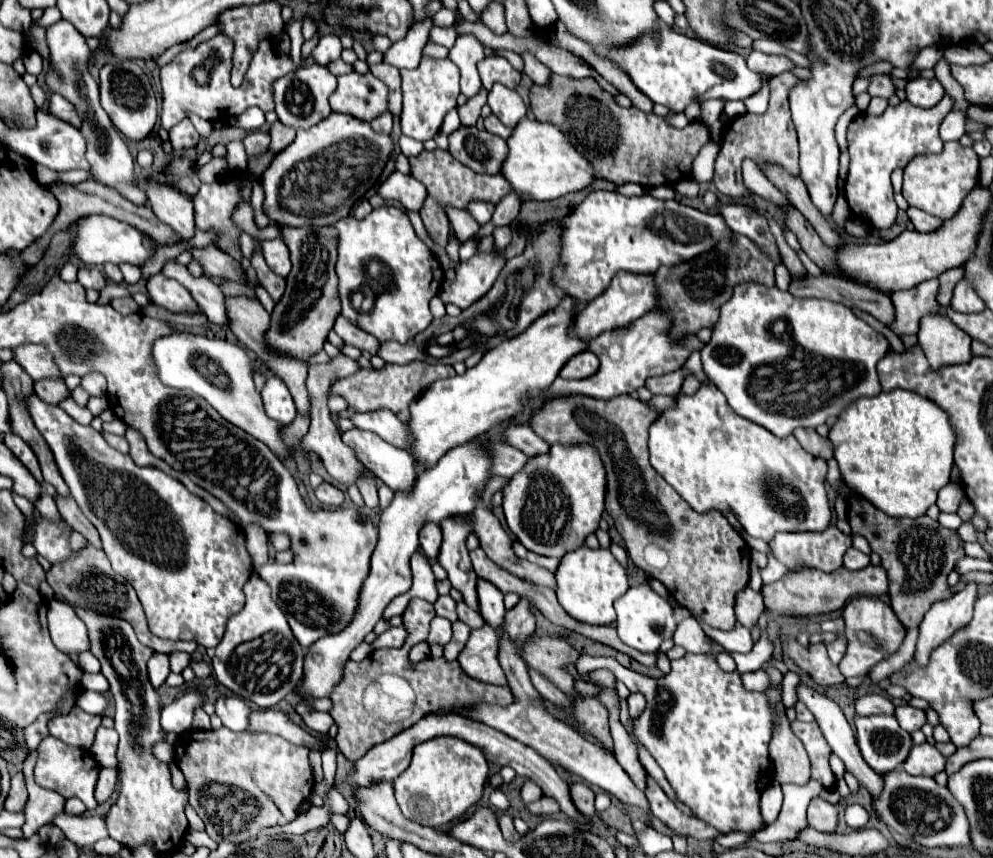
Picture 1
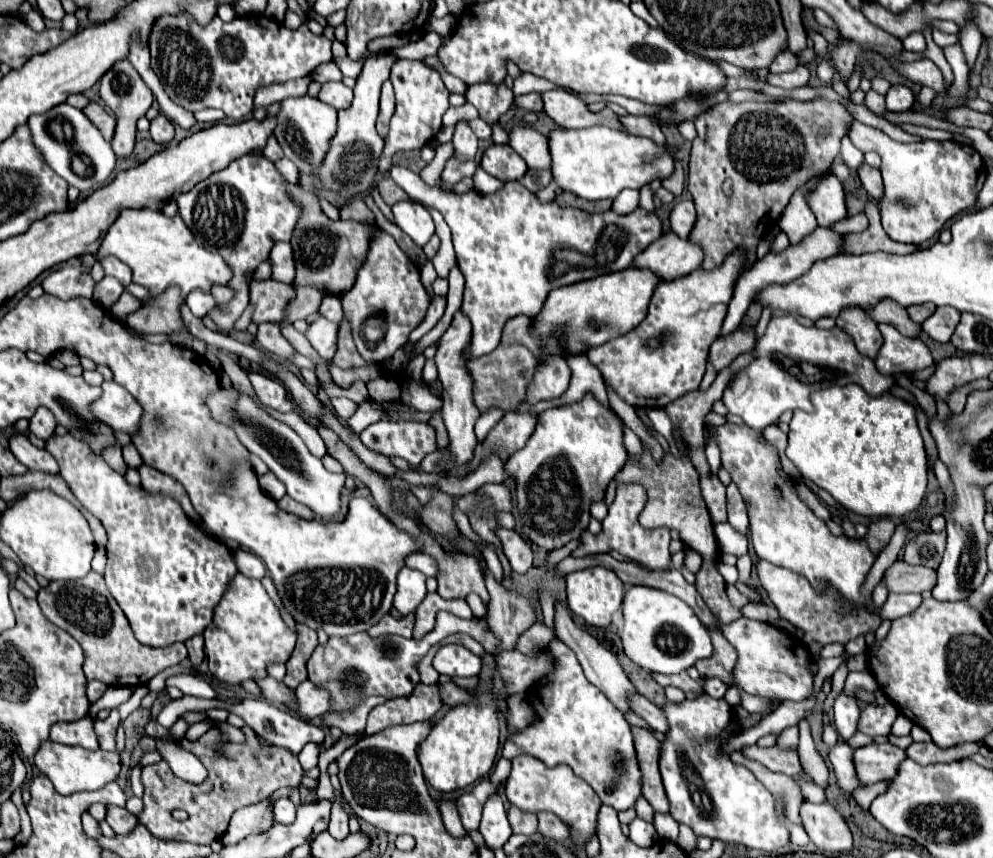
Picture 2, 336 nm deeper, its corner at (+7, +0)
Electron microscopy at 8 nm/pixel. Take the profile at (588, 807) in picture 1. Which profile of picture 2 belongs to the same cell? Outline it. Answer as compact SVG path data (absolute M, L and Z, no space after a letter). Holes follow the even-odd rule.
M552 812L538 814L538 832L560 842L570 838L570 828L566 828L566 824L562 824L562 820L558 820L558 816L554 816Z

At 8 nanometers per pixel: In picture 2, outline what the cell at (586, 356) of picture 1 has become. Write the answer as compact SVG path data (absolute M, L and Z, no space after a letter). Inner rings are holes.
M550 358L544 366L538 366L528 392L530 404L562 396L570 384L570 376L572 372L562 358Z

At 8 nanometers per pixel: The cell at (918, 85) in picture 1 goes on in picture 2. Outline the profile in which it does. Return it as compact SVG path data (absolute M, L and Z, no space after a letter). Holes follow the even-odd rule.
M896 84L886 94L886 108L890 112L906 112L912 108L912 104L914 104L914 94L908 86Z

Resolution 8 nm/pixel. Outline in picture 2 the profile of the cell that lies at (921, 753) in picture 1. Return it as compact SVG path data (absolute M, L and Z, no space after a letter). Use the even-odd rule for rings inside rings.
M870 744L854 750L856 772L864 784L892 780L902 760L906 760L906 752L894 744Z

